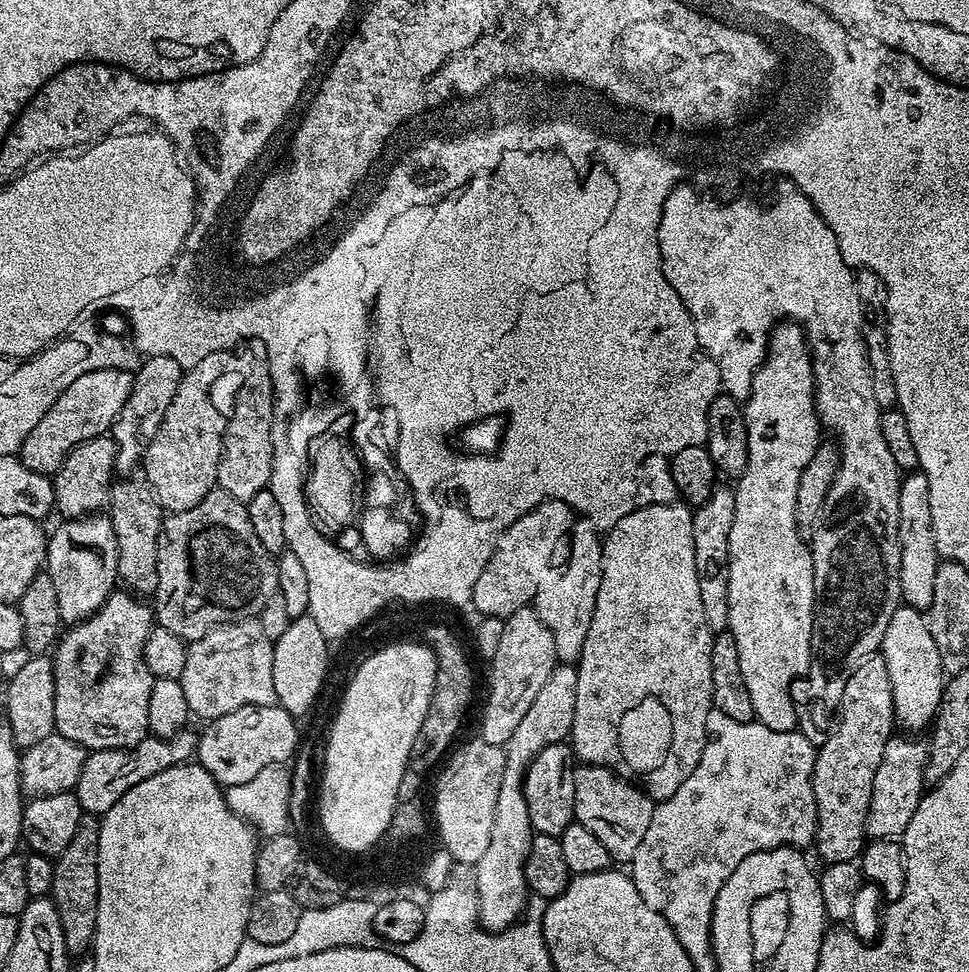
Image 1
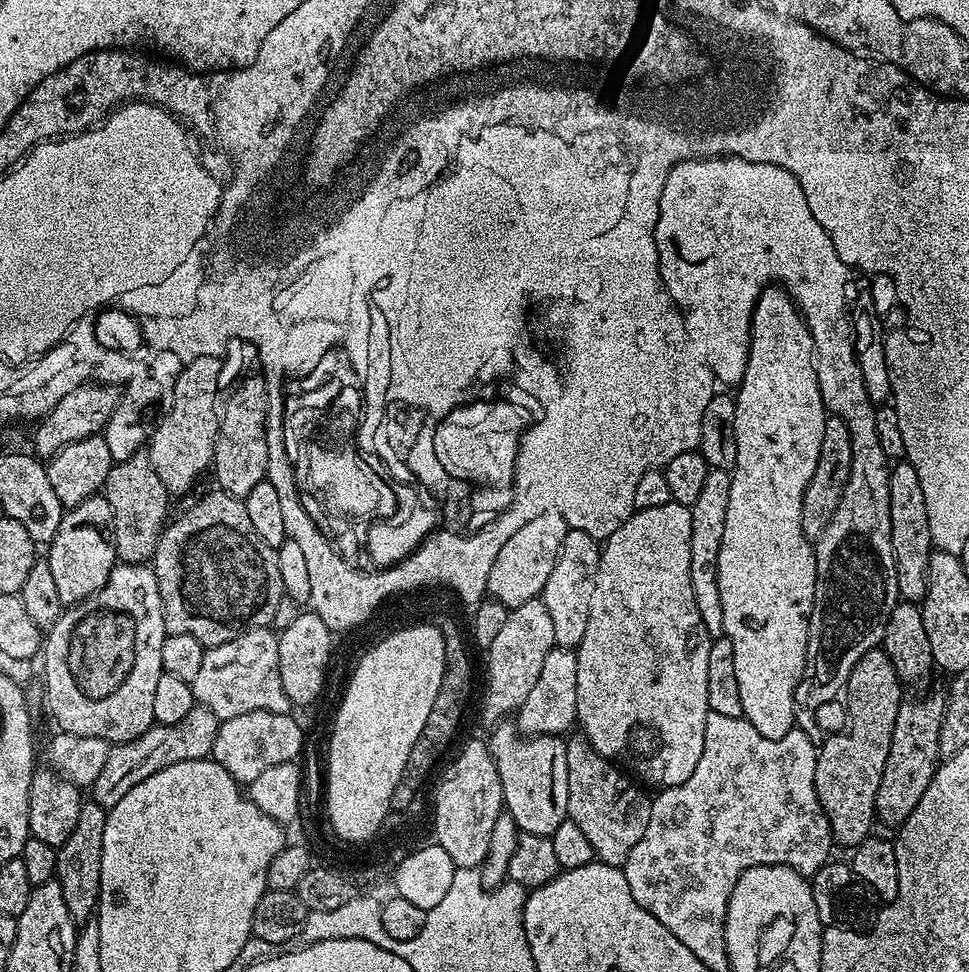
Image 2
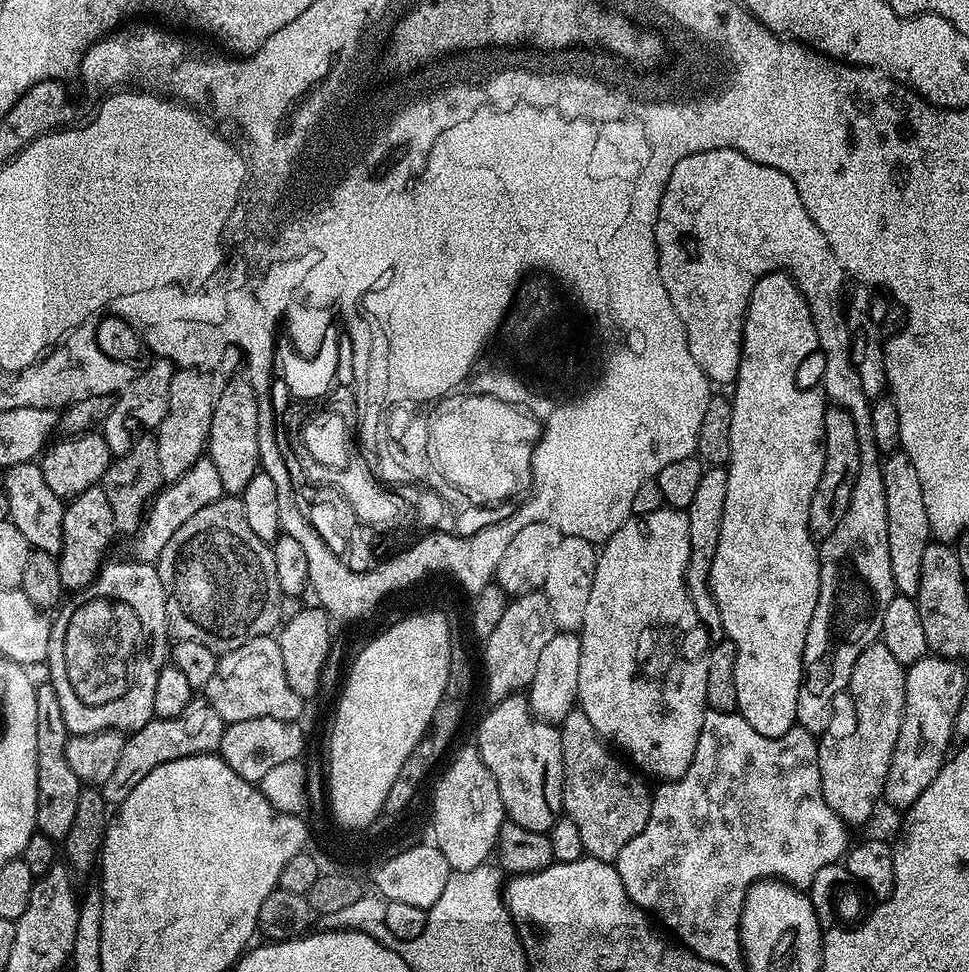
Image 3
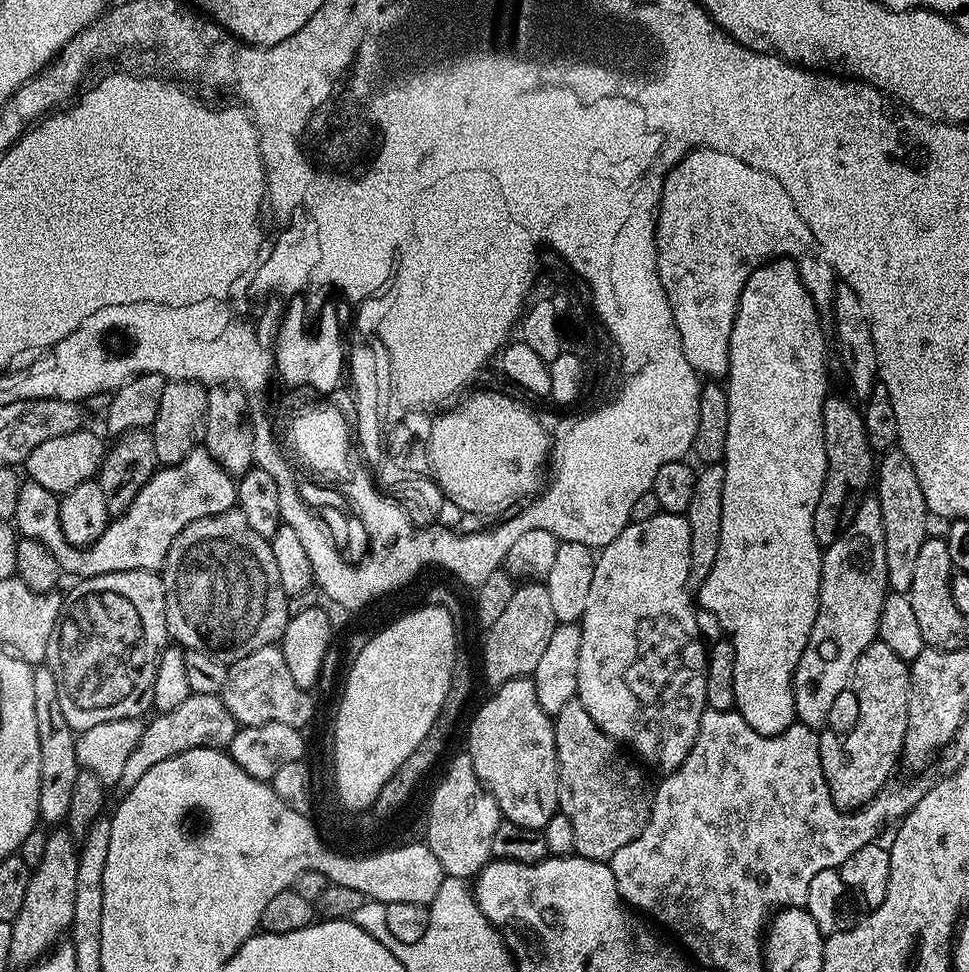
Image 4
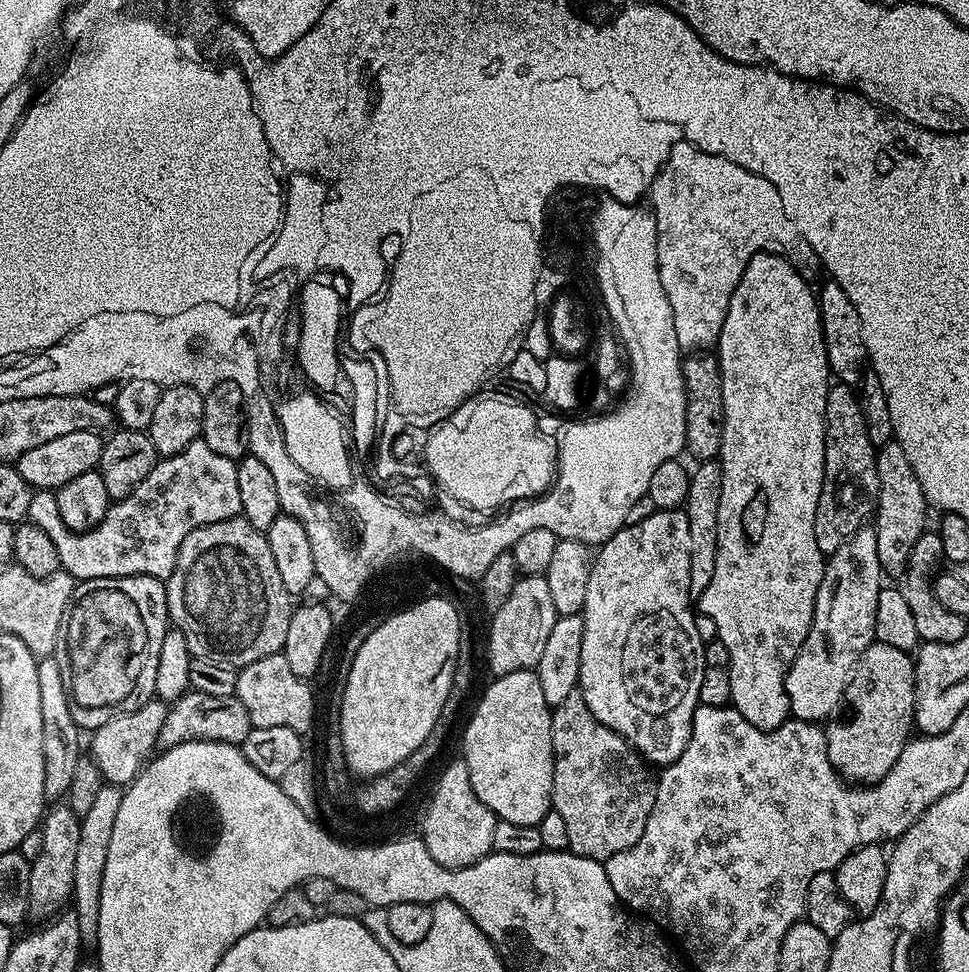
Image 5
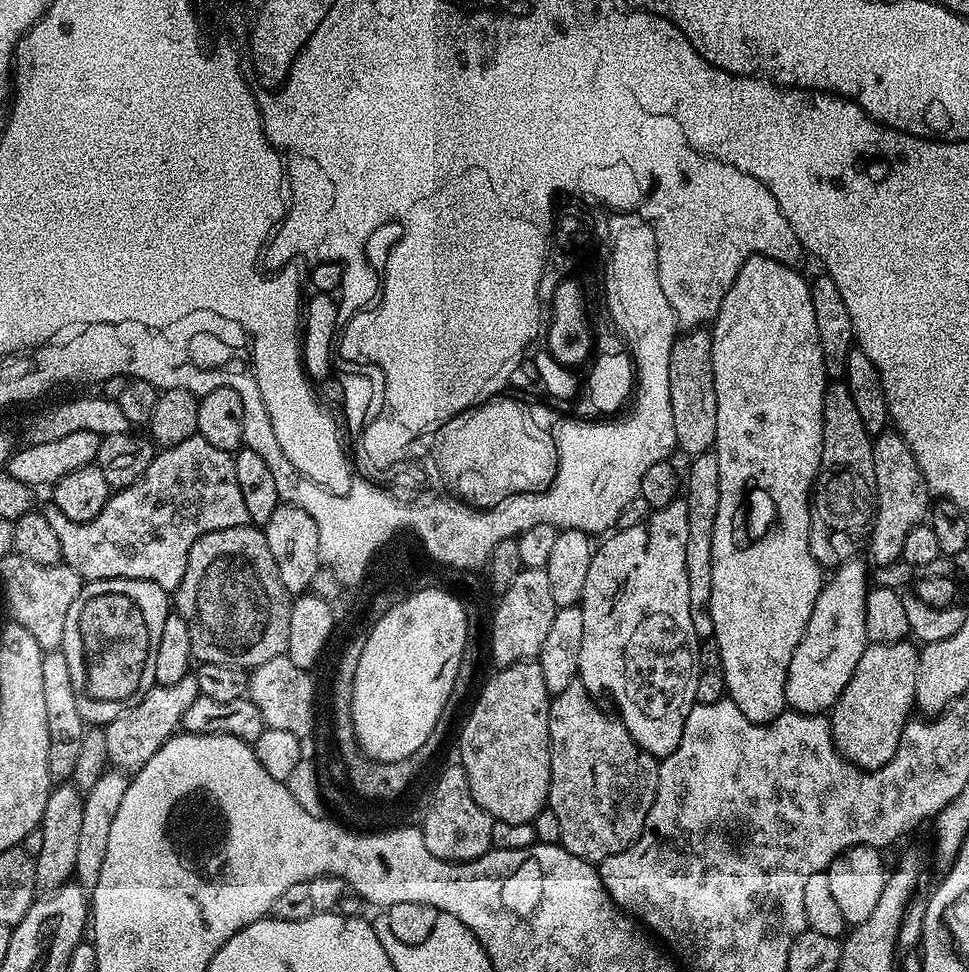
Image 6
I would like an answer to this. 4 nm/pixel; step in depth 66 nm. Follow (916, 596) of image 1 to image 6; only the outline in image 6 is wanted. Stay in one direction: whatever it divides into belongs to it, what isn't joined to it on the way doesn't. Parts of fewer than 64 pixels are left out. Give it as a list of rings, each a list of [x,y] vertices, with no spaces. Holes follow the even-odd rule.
[[[889,430],[875,437],[872,453],[876,479],[876,514],[870,529],[871,563],[892,564],[903,557],[906,536],[919,524],[925,523],[930,512],[930,493],[910,446],[899,432]]]

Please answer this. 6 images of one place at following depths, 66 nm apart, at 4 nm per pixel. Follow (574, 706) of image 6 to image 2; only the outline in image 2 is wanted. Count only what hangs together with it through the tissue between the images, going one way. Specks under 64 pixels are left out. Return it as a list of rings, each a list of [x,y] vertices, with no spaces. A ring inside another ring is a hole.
[[[580,734],[569,735],[566,740],[566,782],[570,782],[568,819],[586,834],[599,863],[615,868],[623,866],[650,823],[649,793],[644,793],[645,789],[627,771],[598,754]]]

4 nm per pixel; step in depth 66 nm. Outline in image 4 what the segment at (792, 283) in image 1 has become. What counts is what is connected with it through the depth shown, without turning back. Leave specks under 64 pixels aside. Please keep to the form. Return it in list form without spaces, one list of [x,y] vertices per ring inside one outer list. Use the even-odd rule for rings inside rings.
[[[696,146],[688,150],[690,151],[688,153],[685,151],[683,155],[679,157],[677,164],[670,169],[668,175],[664,178],[664,189],[662,190],[662,198],[660,199],[660,212],[656,215],[656,261],[658,262],[660,281],[666,290],[668,301],[672,307],[674,322],[680,335],[686,362],[690,362],[692,369],[701,377],[724,378],[727,377],[728,374],[730,330],[734,326],[734,318],[738,314],[738,302],[742,294],[742,286],[746,286],[746,278],[750,278],[750,274],[755,268],[759,268],[760,265],[768,263],[768,261],[773,258],[787,258],[792,260],[796,263],[796,268],[800,271],[800,277],[806,286],[806,290],[812,296],[812,301],[816,303],[817,308],[824,314],[831,313],[836,298],[838,277],[831,262],[827,260],[823,252],[821,252],[820,243],[814,238],[812,227],[806,226],[805,217],[802,213],[800,214],[798,204],[790,202],[790,196],[792,194],[790,188],[783,185],[782,182],[778,182],[778,178],[774,178],[768,172],[763,172],[754,166],[750,166],[746,162],[742,162],[742,158],[738,158],[735,151],[728,150],[728,152],[723,152],[723,150],[725,150],[723,147],[708,147],[709,146]],[[868,494],[857,504],[856,512],[841,536],[822,552],[818,614],[792,679],[799,723],[813,730],[827,725],[824,723],[831,718],[836,699],[849,687],[852,668],[877,639],[884,598],[889,592],[882,506],[875,495]]]

